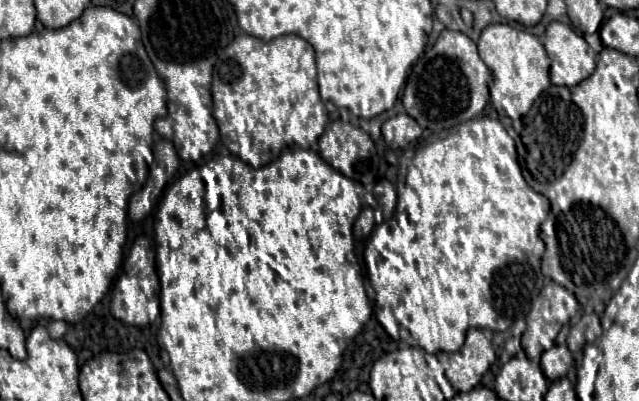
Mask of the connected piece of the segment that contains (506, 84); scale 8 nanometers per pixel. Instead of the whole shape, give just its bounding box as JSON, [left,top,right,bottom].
[477,23,551,119]

